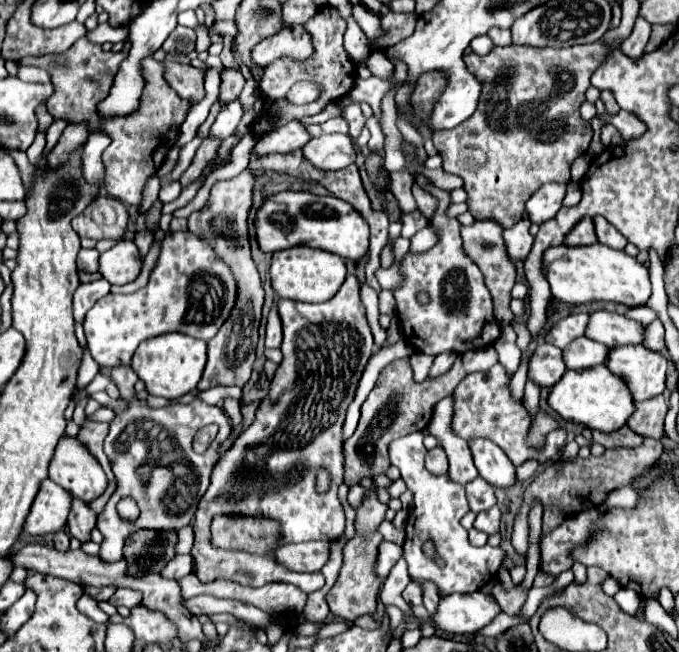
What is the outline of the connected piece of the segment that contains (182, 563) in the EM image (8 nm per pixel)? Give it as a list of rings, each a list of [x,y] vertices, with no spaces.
[[[184,554],[184,556],[176,556],[168,562],[168,566],[162,570],[164,578],[182,578],[186,574],[192,572],[192,556]]]

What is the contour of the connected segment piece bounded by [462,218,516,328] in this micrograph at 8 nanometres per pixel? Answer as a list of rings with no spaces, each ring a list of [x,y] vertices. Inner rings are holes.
[[[490,218],[476,220],[470,226],[462,226],[464,248],[466,248],[468,256],[480,266],[482,274],[486,276],[486,286],[488,286],[488,290],[492,294],[492,300],[494,300],[494,316],[498,318],[500,326],[504,328],[504,326],[510,326],[510,322],[514,320],[514,314],[512,314],[508,304],[510,304],[510,290],[512,290],[514,278],[516,278],[516,268],[508,258],[502,232],[504,232],[504,226],[498,226],[498,222],[494,222]]]

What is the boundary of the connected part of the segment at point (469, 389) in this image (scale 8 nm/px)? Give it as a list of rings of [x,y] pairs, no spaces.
[[[500,364],[492,366],[488,372],[478,372],[466,376],[454,390],[454,418],[452,418],[452,430],[464,440],[472,440],[476,436],[490,438],[494,444],[498,444],[514,466],[520,466],[524,460],[532,456],[528,446],[528,426],[530,416],[526,408],[512,400],[508,390],[508,376]]]

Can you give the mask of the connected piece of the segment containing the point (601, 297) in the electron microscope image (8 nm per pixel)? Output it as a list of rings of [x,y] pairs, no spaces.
[[[604,244],[590,246],[554,246],[544,254],[546,280],[550,284],[552,296],[566,304],[590,304],[590,302],[614,302],[628,308],[644,306],[652,294],[648,268],[638,264],[636,258],[628,256],[624,250],[614,250]]]

